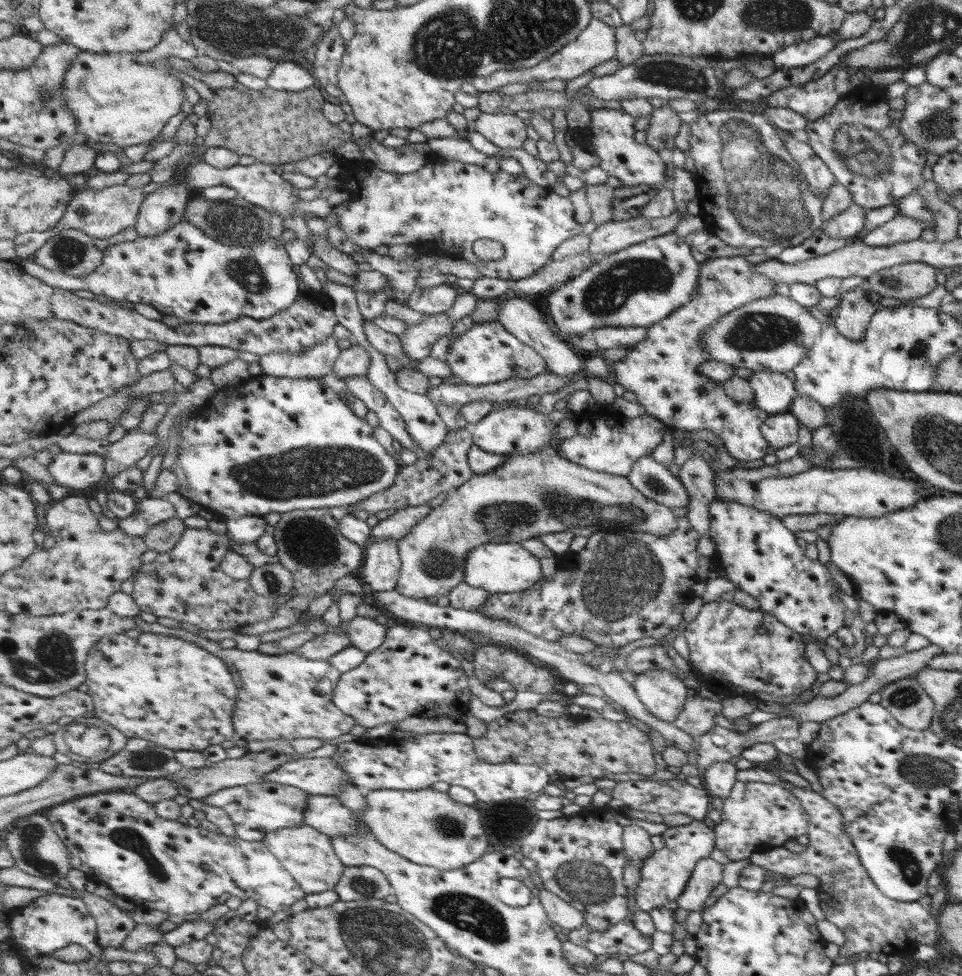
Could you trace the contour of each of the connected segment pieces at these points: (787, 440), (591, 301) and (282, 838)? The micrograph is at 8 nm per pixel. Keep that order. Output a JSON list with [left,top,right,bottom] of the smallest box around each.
[[760,411,798,449],[547,232,702,342],[262,825,345,895]]

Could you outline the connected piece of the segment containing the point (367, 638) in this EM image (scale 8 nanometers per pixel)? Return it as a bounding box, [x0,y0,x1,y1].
[347,615,388,653]

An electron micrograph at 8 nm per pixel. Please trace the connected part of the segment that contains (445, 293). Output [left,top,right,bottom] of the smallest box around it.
[406,283,462,315]

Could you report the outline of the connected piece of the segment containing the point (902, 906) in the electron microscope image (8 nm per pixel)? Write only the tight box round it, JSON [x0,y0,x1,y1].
[748,779,939,958]

